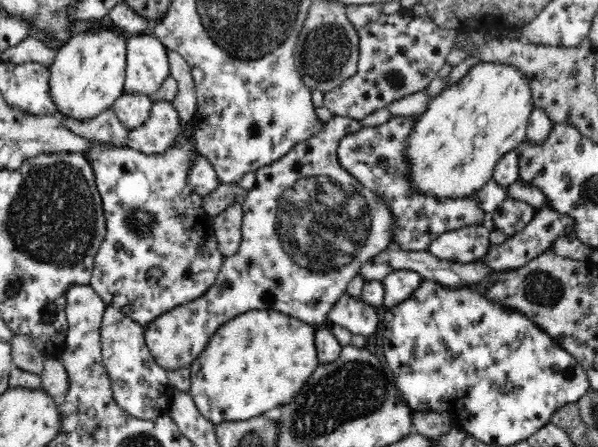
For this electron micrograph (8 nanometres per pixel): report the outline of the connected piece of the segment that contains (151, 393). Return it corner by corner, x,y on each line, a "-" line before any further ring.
106,307
102,317
101,352
105,370
109,373
116,403
131,416
141,420
154,420
170,409
169,373
162,369
148,351
145,327
124,316
124,311

